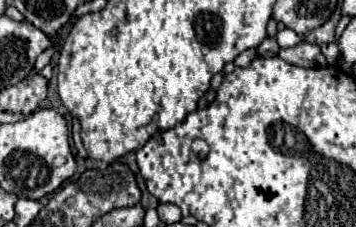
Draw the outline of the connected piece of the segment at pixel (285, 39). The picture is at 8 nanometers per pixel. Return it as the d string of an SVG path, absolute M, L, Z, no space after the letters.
M282 29L282 31L278 31L276 41L278 41L280 47L296 47L296 45L300 45L304 39L302 39L300 35L296 35L292 29Z

